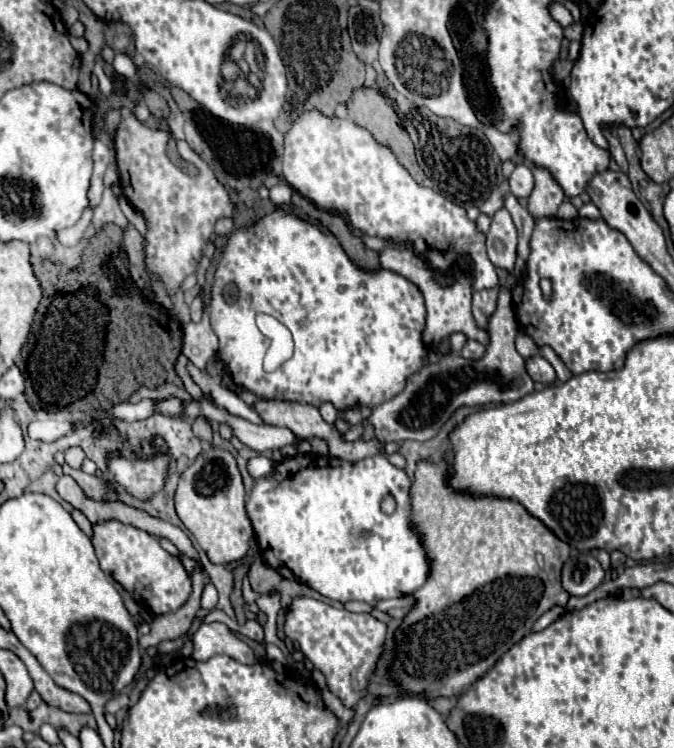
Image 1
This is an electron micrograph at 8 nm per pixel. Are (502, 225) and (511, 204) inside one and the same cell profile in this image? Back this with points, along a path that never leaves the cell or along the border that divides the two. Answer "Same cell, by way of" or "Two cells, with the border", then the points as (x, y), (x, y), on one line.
Two cells, with the border (503, 208), (507, 209), (511, 214), (518, 233), (516, 263), (514, 271), (511, 273)

